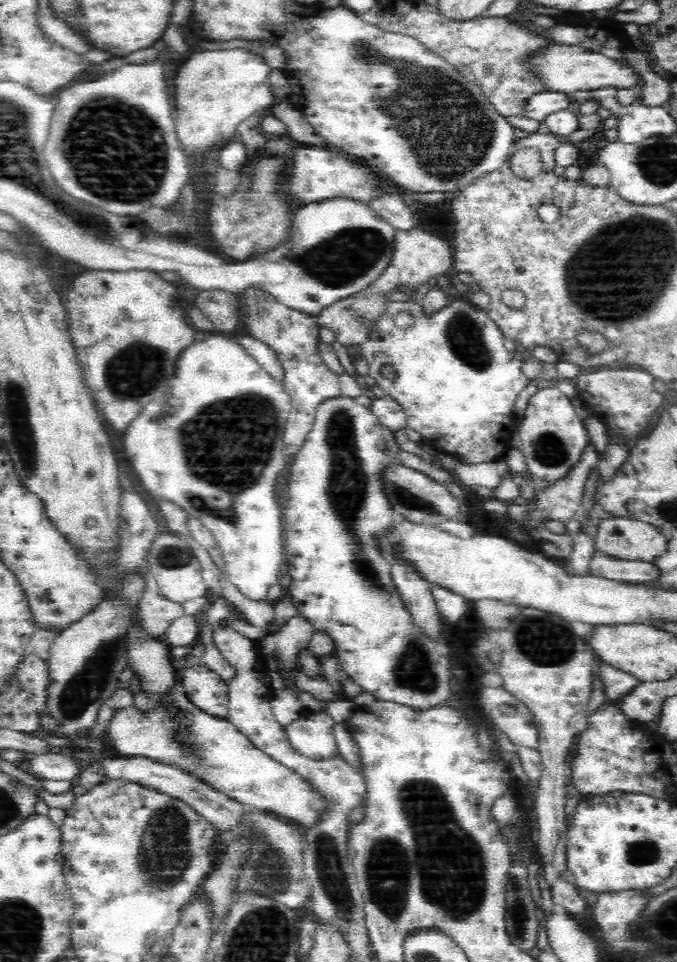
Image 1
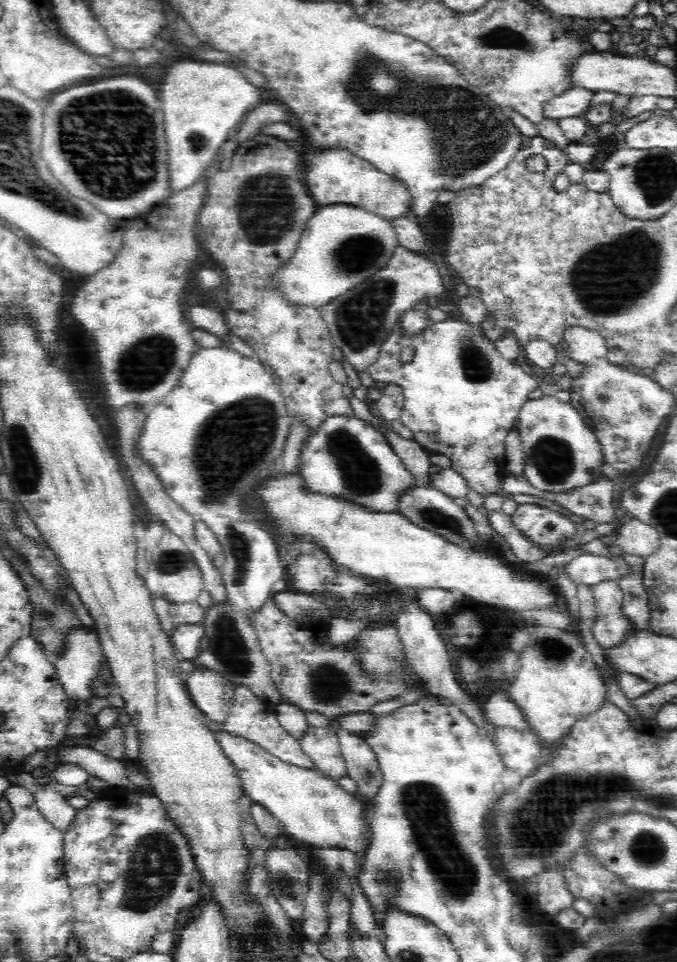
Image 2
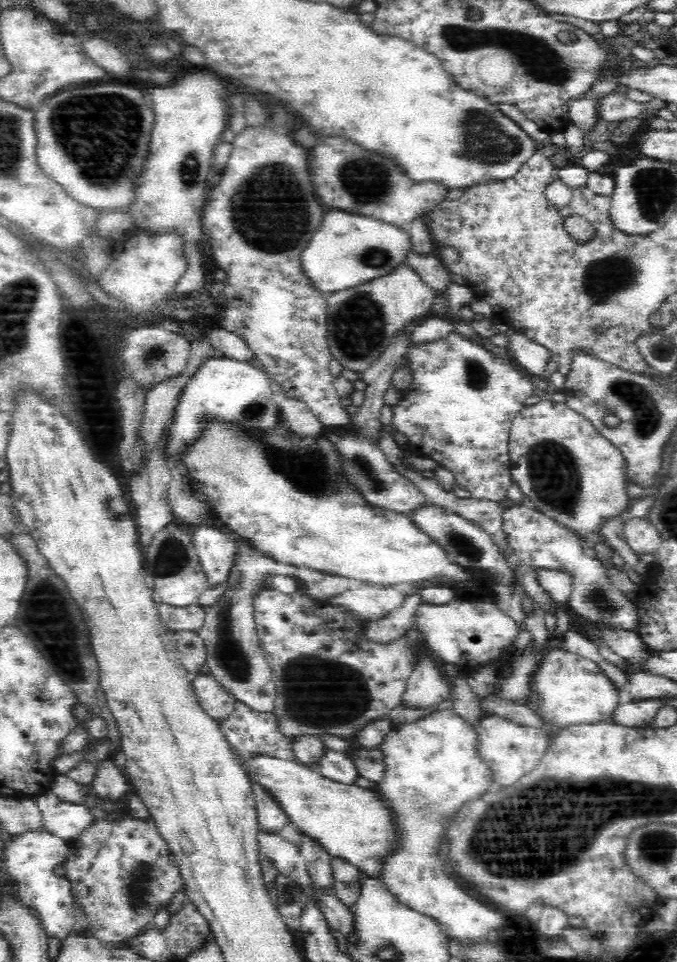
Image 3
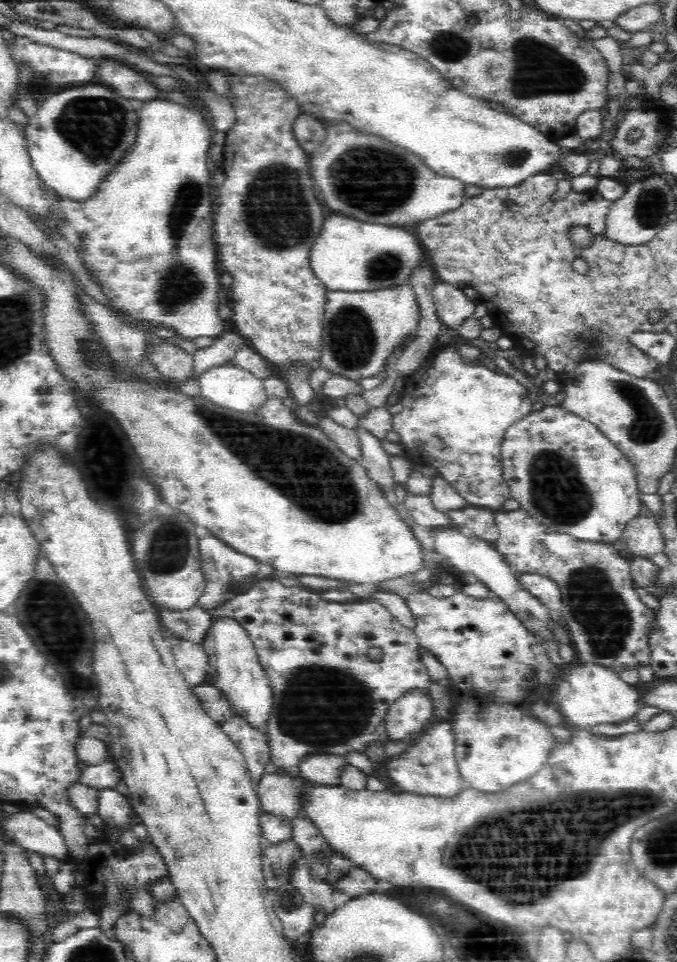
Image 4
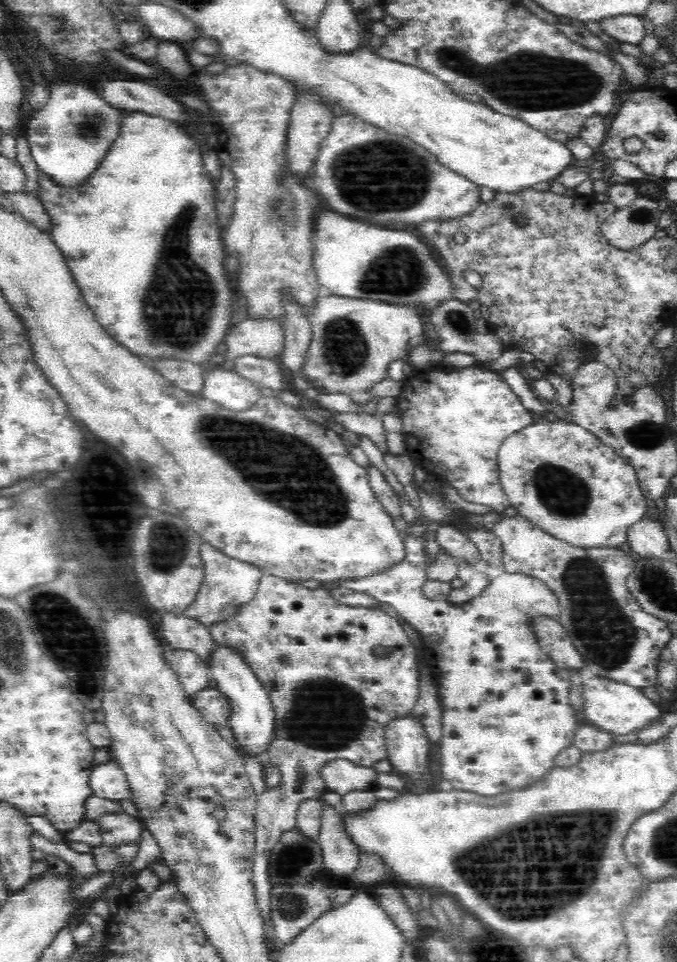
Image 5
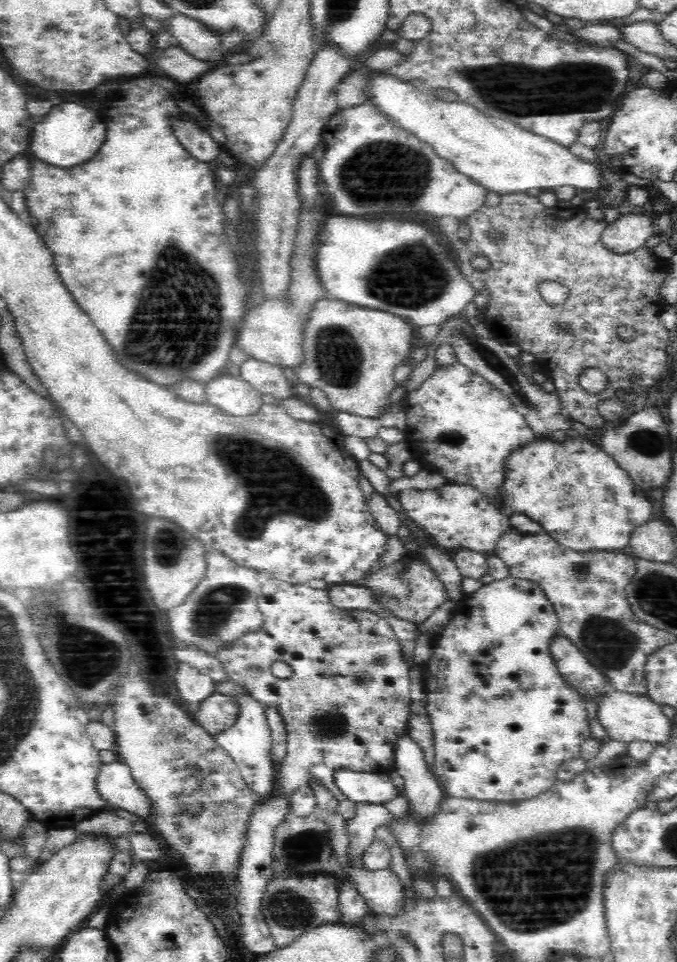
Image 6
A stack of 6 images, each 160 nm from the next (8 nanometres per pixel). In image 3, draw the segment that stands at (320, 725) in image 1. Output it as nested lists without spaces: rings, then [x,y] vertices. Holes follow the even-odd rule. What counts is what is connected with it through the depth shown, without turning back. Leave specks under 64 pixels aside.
[[[332,749],[325,750],[323,761],[319,762],[319,768],[315,770],[326,778],[347,785],[354,785],[361,776],[351,757]]]

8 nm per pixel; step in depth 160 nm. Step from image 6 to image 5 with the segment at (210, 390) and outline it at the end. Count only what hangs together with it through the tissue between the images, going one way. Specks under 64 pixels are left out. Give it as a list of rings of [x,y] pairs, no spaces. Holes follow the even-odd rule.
[[[211,369],[204,374],[202,396],[231,411],[242,412],[260,397],[260,389],[235,370]]]

